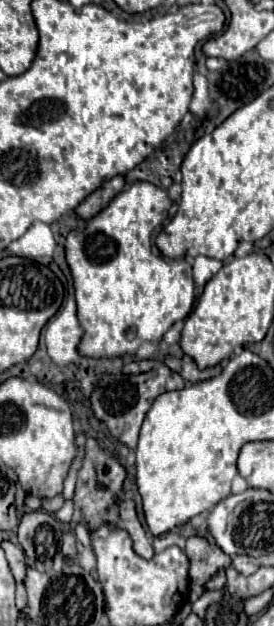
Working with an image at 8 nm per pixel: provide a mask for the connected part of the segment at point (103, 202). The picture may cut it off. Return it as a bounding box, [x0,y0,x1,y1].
[77,177,123,219]

